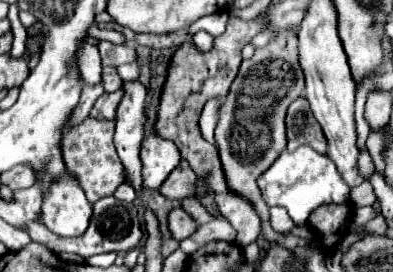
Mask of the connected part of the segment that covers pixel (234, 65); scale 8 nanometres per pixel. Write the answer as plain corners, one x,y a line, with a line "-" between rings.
230,16
224,34
214,38
214,46
208,52
200,52
198,46
190,40
184,42
176,50
172,64
168,68
168,80
164,84
164,92
160,98
160,110
158,110
158,122
156,122
158,136
172,140
178,146
182,158
192,164
192,170
196,172
198,180
204,180
208,184
208,188
214,192
214,200
216,200
216,206
220,208
220,214
236,230
236,242
244,244
244,246
256,240
256,236
260,232
260,216
254,210
250,200
246,200
240,194
236,194
234,190
230,190
224,170
222,170
222,164
220,164
220,158
218,158
218,150
202,138
200,128
198,128
198,118
200,118
202,106
210,98
226,96
226,92
240,68
242,48
256,34
264,32
266,26
268,26
268,20
262,16
256,16
252,20
242,20
238,16

